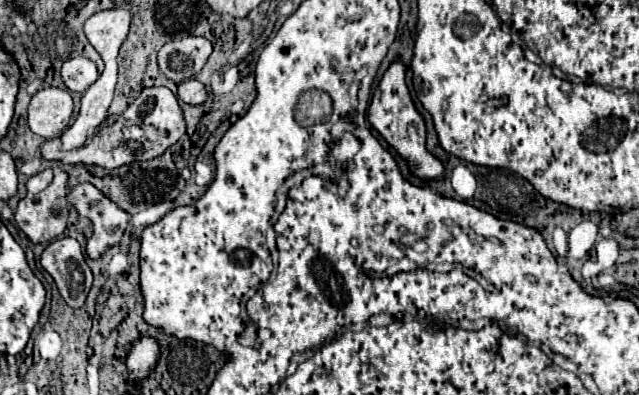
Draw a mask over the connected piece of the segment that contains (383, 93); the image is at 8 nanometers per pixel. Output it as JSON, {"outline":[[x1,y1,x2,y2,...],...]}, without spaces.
{"outline":[[396,59,388,67,380,85,376,87,376,91,372,95,372,103,368,107,368,121,386,139,386,143,390,147,394,147,402,159,408,161,410,171,418,179,436,181,444,175,444,165,426,151,426,125,424,125,422,115,416,111,416,107,412,103,412,97,406,87,406,79,404,79,404,63,400,59]]}

